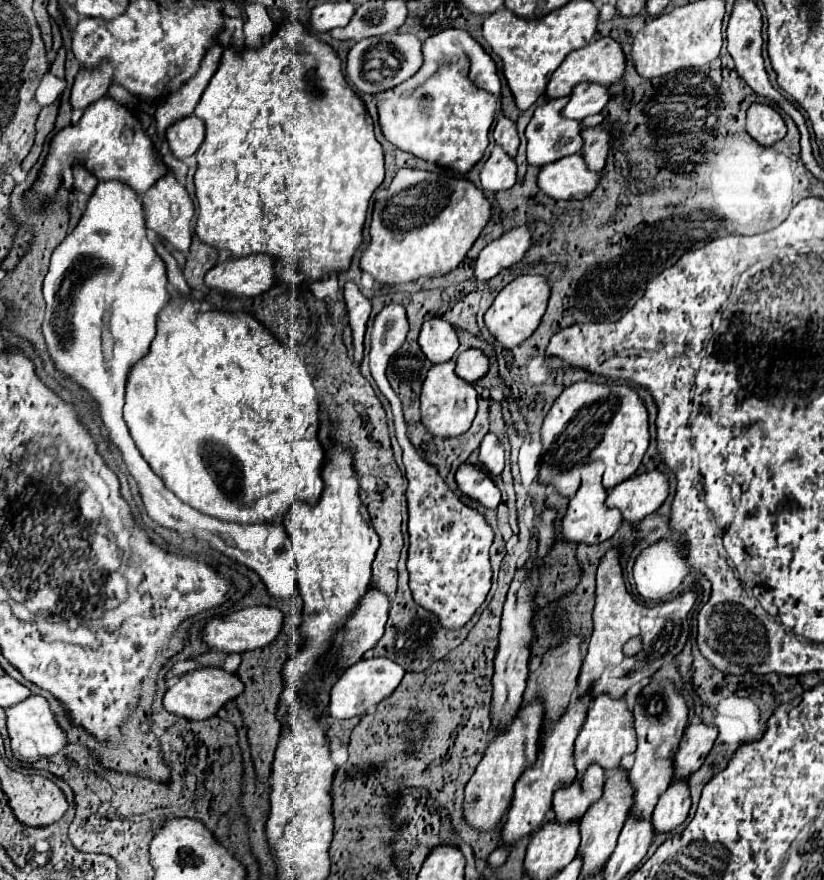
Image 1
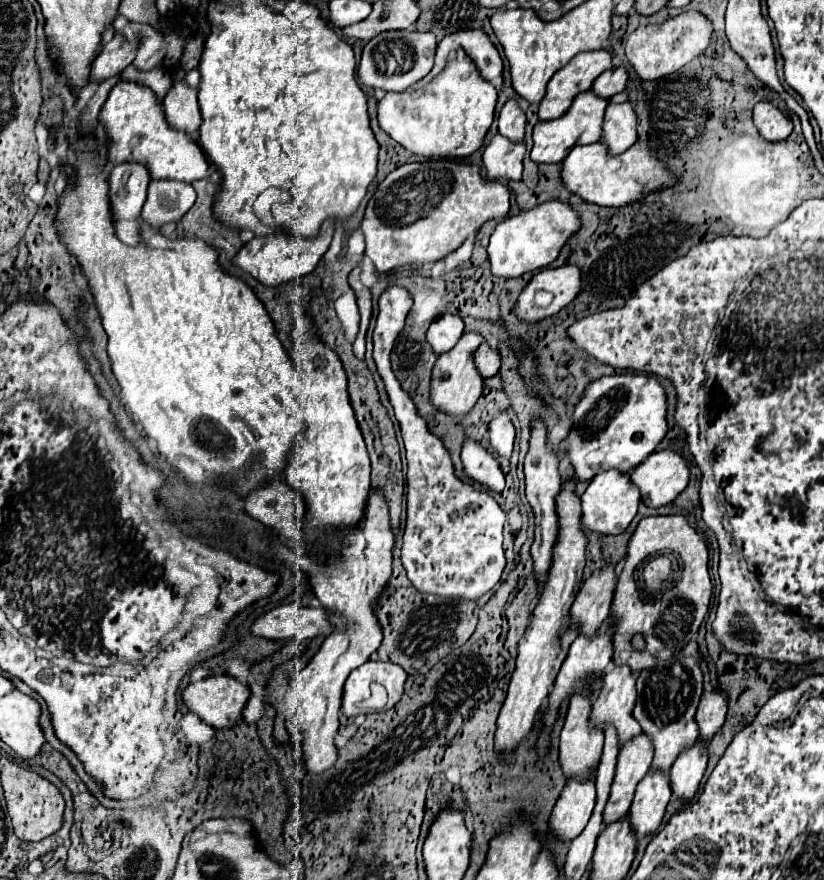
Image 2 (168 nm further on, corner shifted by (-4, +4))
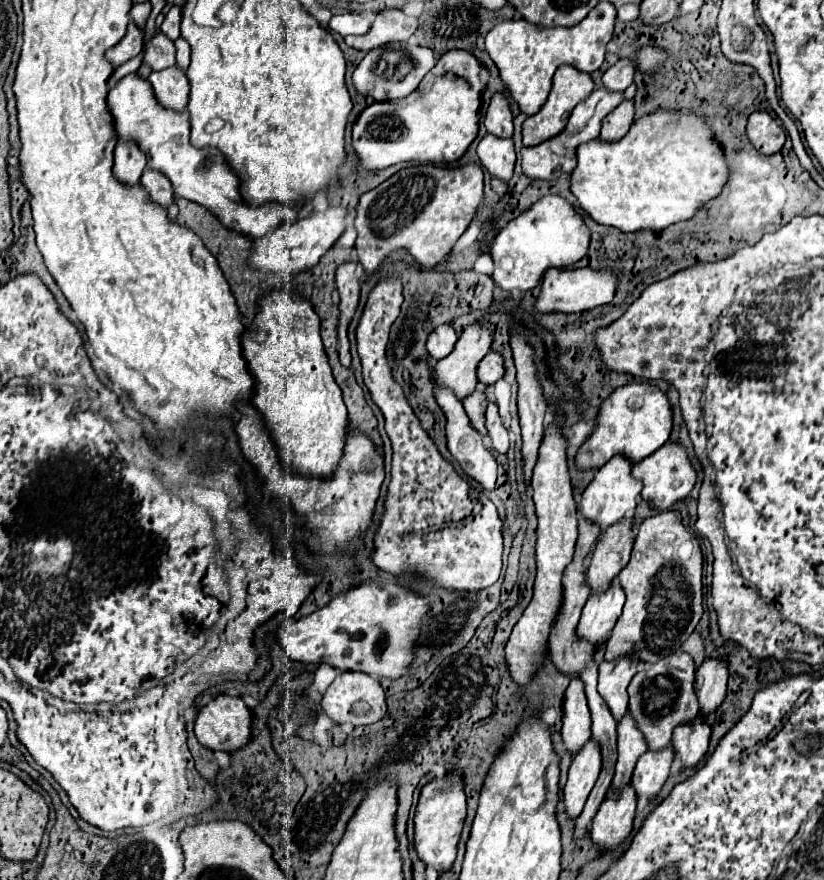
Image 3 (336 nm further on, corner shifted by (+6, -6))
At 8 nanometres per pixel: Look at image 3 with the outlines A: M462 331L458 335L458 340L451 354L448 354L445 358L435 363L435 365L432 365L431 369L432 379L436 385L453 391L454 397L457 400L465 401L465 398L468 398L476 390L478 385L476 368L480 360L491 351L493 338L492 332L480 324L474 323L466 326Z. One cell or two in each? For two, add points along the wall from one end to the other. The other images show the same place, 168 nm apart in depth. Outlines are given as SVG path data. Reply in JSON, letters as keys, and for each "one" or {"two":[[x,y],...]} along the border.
{"A":"one"}

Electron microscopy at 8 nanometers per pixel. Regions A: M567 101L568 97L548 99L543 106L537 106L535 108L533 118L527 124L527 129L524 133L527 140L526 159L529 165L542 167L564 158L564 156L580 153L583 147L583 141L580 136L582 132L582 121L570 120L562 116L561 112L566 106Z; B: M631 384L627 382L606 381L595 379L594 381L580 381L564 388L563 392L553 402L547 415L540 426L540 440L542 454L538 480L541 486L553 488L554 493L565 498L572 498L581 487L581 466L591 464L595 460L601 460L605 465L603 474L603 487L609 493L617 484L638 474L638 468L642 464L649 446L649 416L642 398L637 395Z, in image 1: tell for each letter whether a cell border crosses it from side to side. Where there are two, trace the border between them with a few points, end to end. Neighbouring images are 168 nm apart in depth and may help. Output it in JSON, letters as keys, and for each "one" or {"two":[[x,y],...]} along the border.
{"A":"one","B":"one"}

